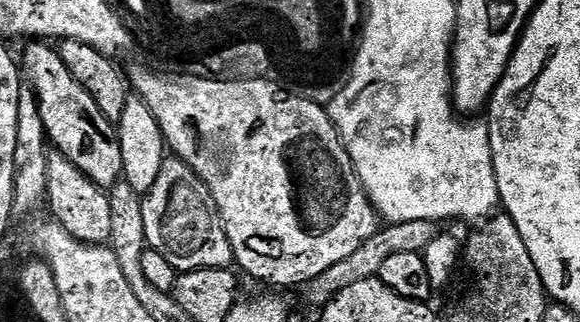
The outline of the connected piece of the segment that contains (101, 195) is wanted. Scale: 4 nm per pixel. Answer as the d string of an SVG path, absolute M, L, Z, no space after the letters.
M57 151L48 152L46 204L49 209L51 205L50 216L58 225L65 227L73 239L86 245L107 245L110 242L113 226L107 195L108 190L97 187L97 183L73 167L65 155Z

